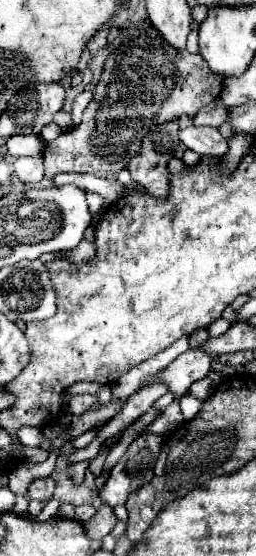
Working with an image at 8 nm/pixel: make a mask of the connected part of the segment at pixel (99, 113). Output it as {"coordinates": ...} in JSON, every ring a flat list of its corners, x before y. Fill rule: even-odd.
{"coordinates":[[145,18,139,24,133,24,121,44,111,52,111,56,105,60,103,74,93,90,93,100,83,112,83,122,69,132,63,132,57,140,47,144,45,148,45,176,53,178,59,172,73,172,73,174,93,174,97,178,115,180,121,172,121,160,123,164,139,150,141,138,151,130,151,124,177,120,181,116,195,116,199,108,211,104,221,88,223,88,223,76,211,74,213,80,207,80,207,62,203,62,201,54,191,54,187,50,175,50,169,42,163,40,163,36,151,26,151,22],[53,160,75,160,75,164,53,164]]}

